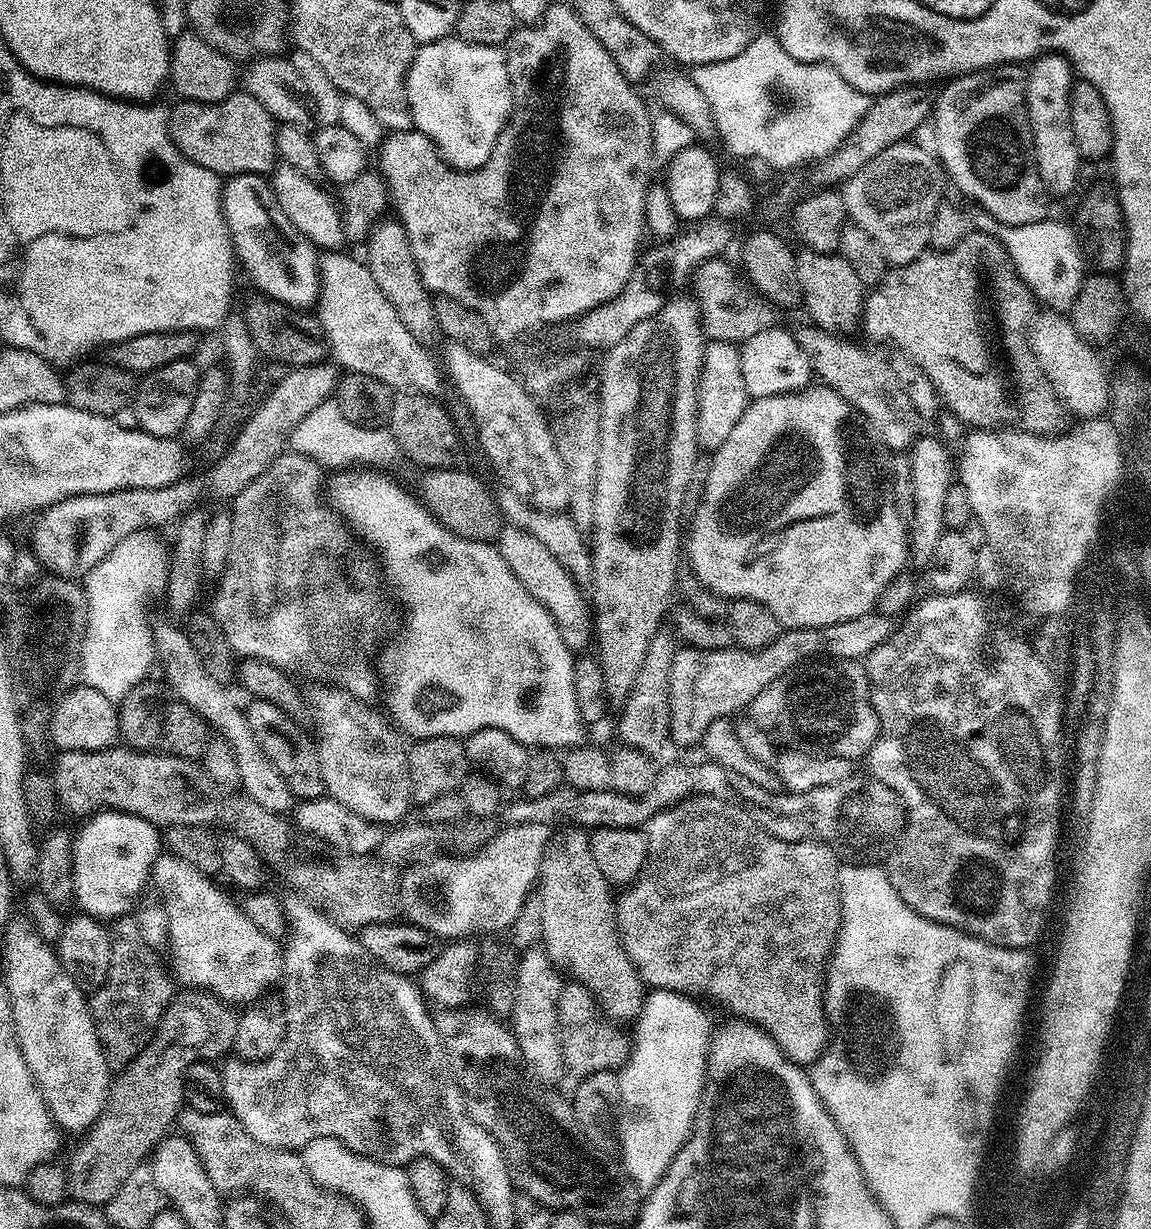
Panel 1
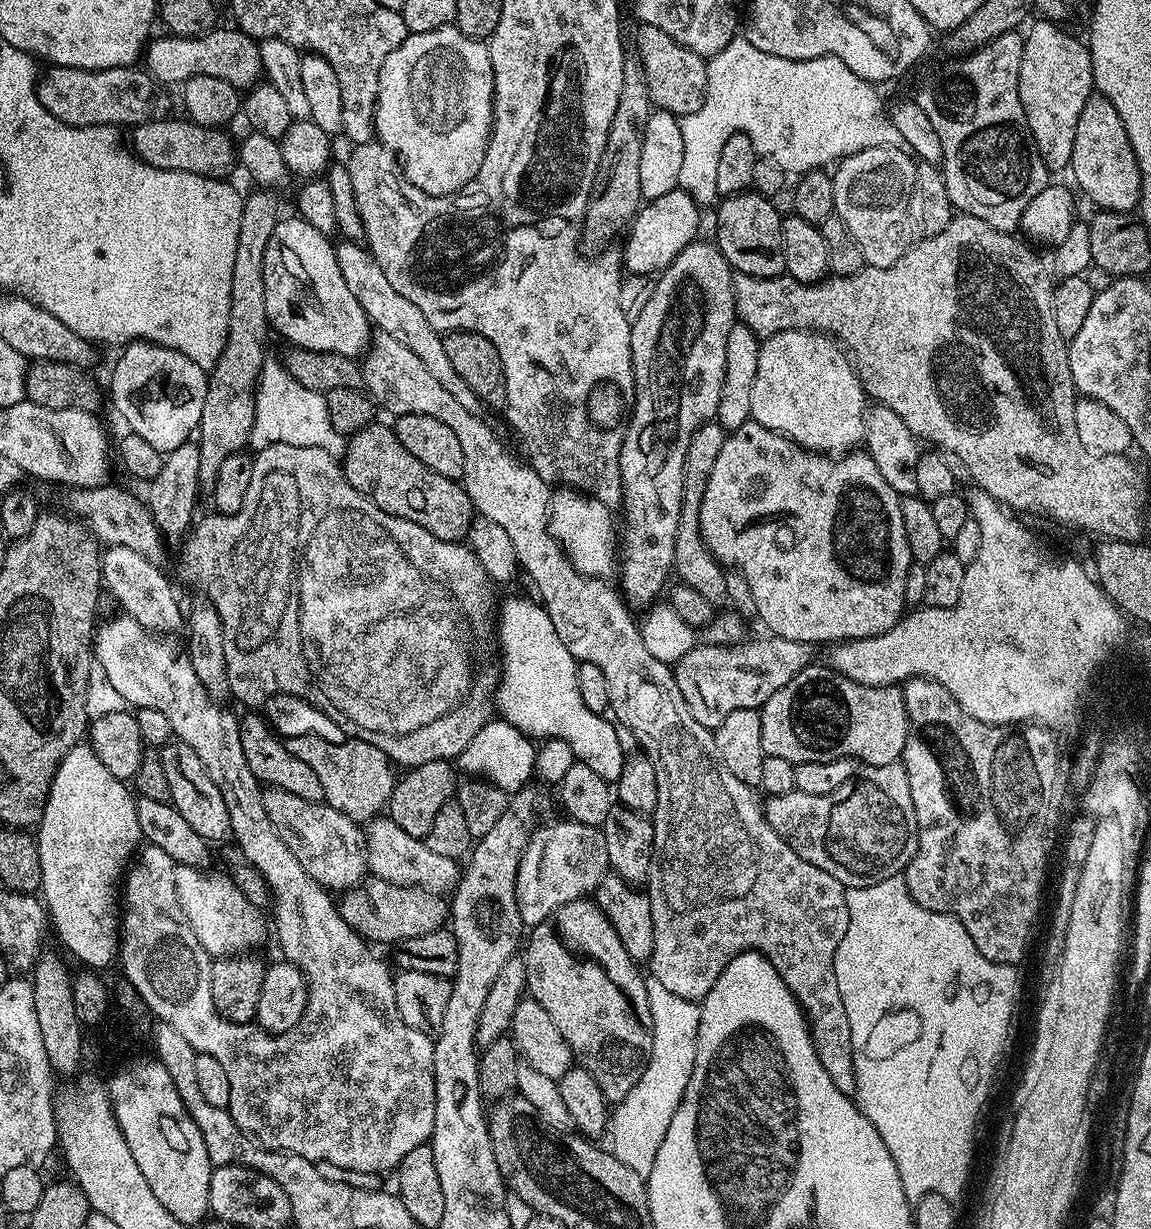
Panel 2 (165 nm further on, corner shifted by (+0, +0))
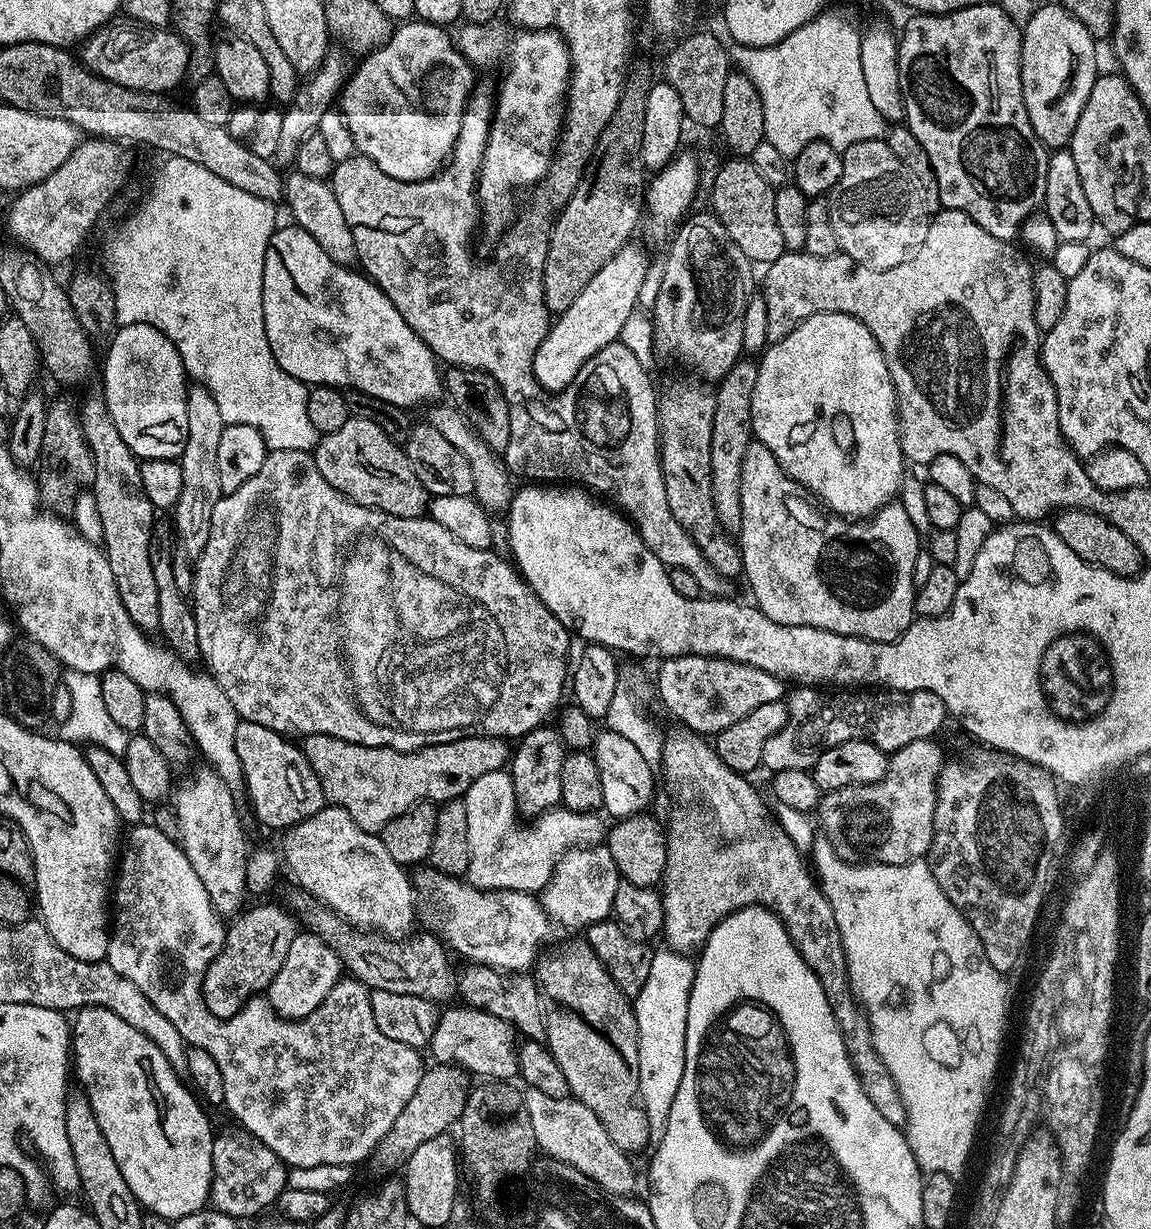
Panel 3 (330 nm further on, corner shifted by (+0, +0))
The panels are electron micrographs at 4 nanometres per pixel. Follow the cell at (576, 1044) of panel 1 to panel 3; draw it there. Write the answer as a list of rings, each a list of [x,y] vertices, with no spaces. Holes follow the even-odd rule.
[[[454,1007],[448,1008],[448,1016],[441,1015],[436,1021],[430,1043],[432,1060],[437,1064],[456,1065],[476,1078],[511,1081],[511,1076],[519,1073],[518,1040],[512,1025],[481,1008]]]

